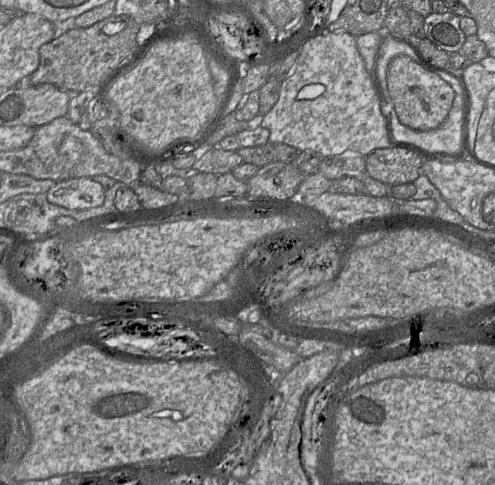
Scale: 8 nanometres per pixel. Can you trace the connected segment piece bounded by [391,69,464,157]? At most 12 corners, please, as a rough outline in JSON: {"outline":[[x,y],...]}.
{"outline":[[433,69],[455,92],[445,121],[416,131],[391,115],[393,136],[430,155],[463,153],[464,98],[460,83]]}

